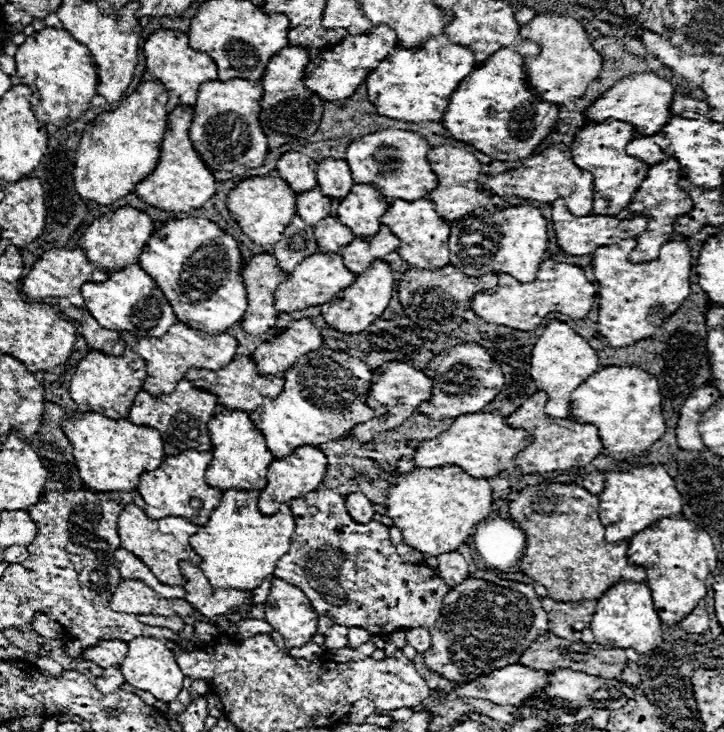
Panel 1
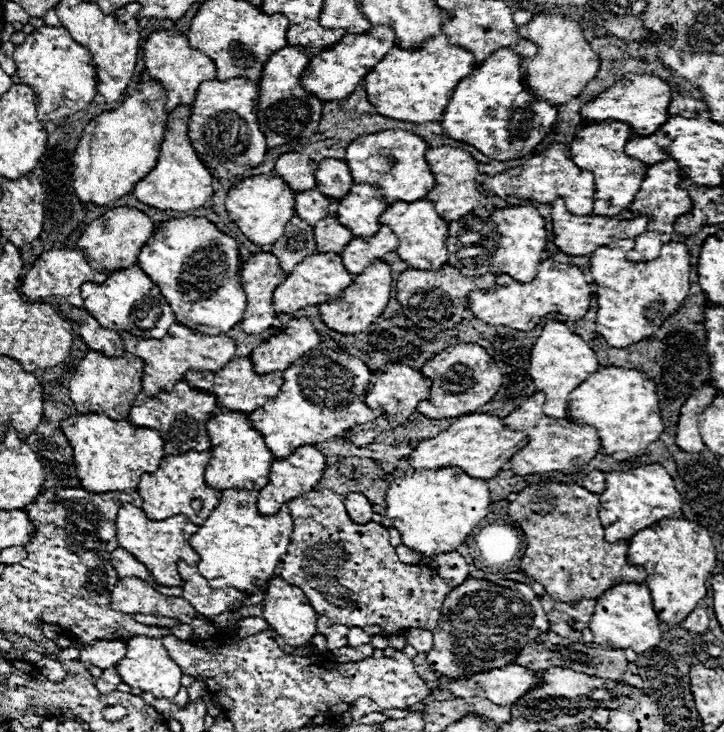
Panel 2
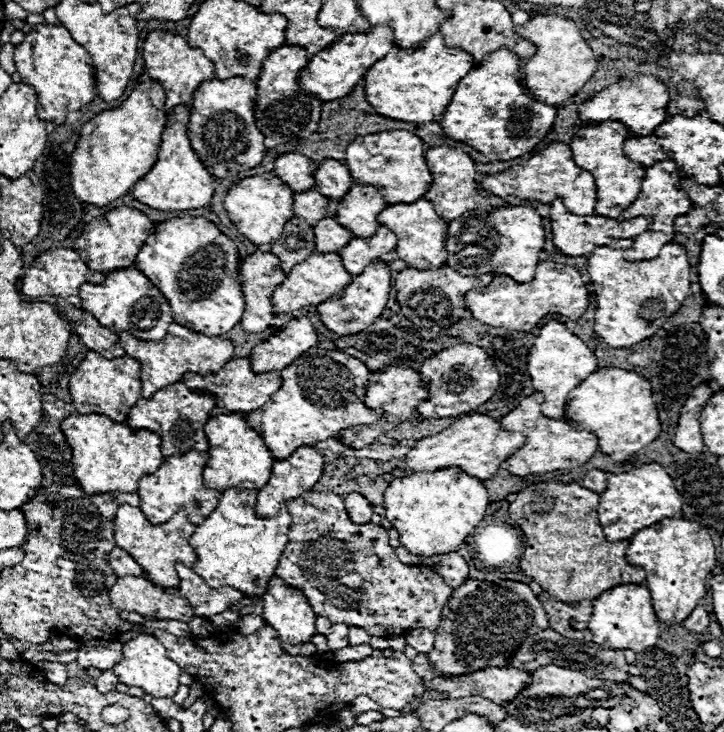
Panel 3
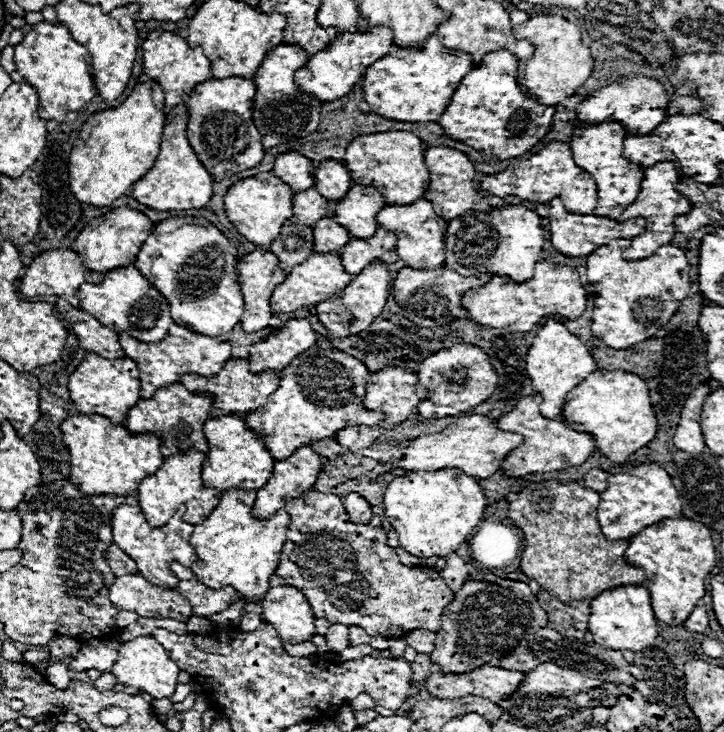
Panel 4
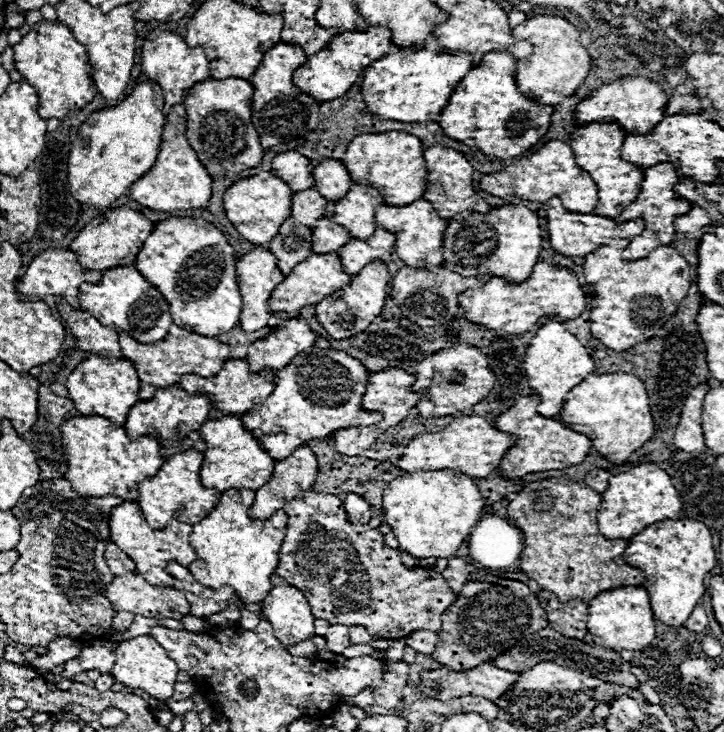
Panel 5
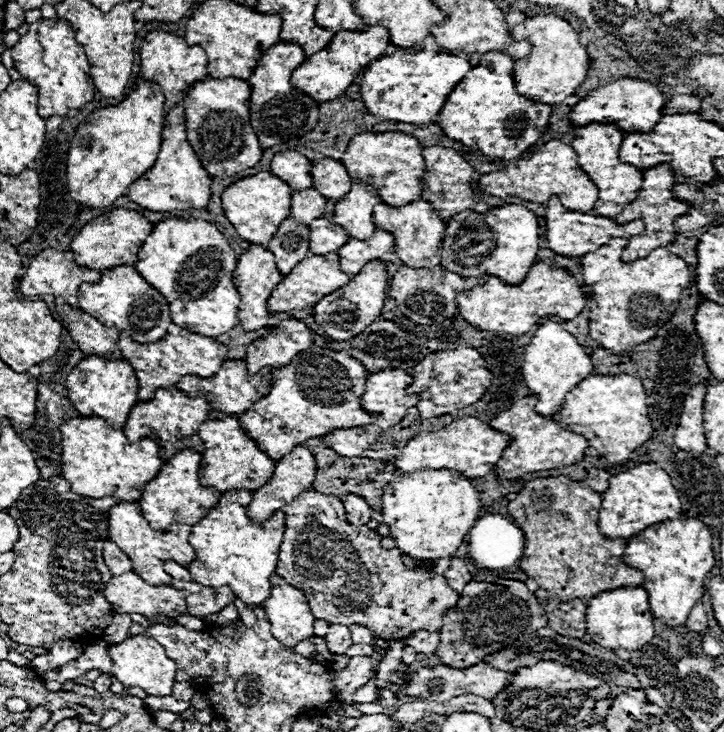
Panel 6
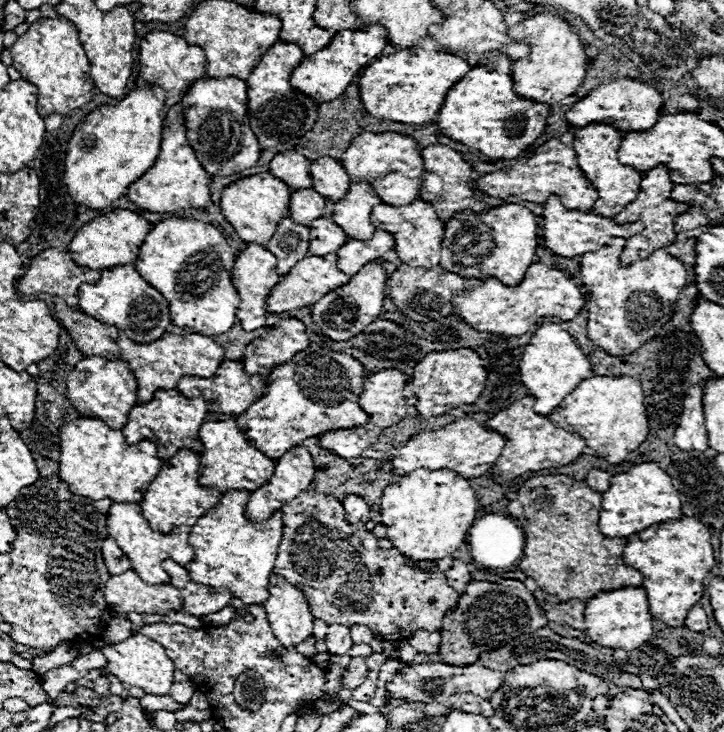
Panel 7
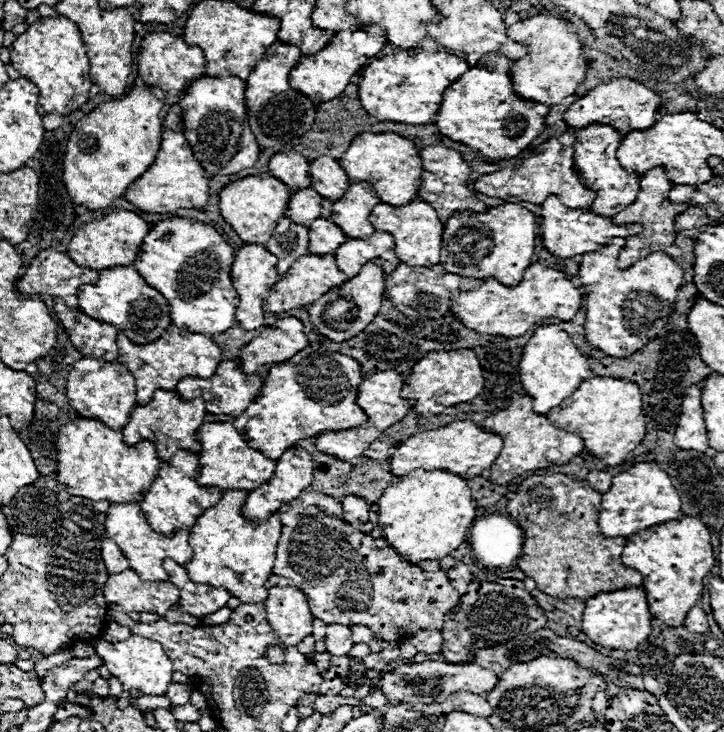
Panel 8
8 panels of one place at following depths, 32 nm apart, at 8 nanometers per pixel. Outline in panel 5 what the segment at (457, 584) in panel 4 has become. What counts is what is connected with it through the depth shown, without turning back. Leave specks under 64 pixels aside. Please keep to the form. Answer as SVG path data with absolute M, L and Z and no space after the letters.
M450 556L450 558L448 558L448 568L442 572L442 576L446 578L448 586L450 586L454 592L460 592L462 586L470 580L466 562L464 562L462 558L456 558L456 556Z

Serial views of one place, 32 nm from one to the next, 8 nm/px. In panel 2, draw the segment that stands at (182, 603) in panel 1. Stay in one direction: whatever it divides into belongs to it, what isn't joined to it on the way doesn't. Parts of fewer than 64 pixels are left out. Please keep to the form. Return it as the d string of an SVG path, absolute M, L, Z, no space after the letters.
M120 578L110 592L110 608L124 614L154 614L190 624L196 618L188 600L164 596L140 578Z

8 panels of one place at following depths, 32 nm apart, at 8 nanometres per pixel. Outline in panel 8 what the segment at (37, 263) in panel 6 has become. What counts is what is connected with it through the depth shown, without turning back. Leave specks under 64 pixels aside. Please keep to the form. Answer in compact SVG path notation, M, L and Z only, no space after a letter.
M44 250L40 252L28 266L26 274L16 282L18 290L22 294L50 294L50 296L58 296L64 300L64 304L72 310L78 308L78 298L76 298L76 290L80 284L94 284L98 280L98 271L90 270L90 268L82 268L78 264L74 264L70 260L68 254L56 252L56 250Z

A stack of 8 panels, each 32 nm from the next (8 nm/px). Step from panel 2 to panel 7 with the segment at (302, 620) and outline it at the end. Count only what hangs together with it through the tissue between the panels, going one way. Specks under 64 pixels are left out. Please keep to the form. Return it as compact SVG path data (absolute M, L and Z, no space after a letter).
M272 574L268 582L268 600L264 602L266 618L274 636L288 648L300 644L312 636L314 616L306 602L306 596L282 576Z

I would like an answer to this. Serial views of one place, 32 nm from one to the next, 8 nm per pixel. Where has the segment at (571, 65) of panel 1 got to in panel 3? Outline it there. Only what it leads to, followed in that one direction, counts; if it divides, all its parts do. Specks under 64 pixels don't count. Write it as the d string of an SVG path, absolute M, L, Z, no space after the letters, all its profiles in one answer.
M534 16L526 24L516 26L516 34L536 46L536 54L532 58L520 60L520 84L534 96L534 100L556 106L576 96L576 92L592 78L596 58L572 20L562 16Z

